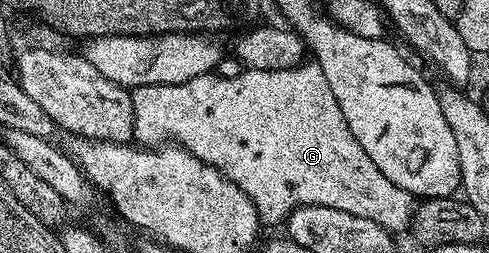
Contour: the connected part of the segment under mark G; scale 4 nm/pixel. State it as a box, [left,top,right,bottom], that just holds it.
[133,62,416,234]

